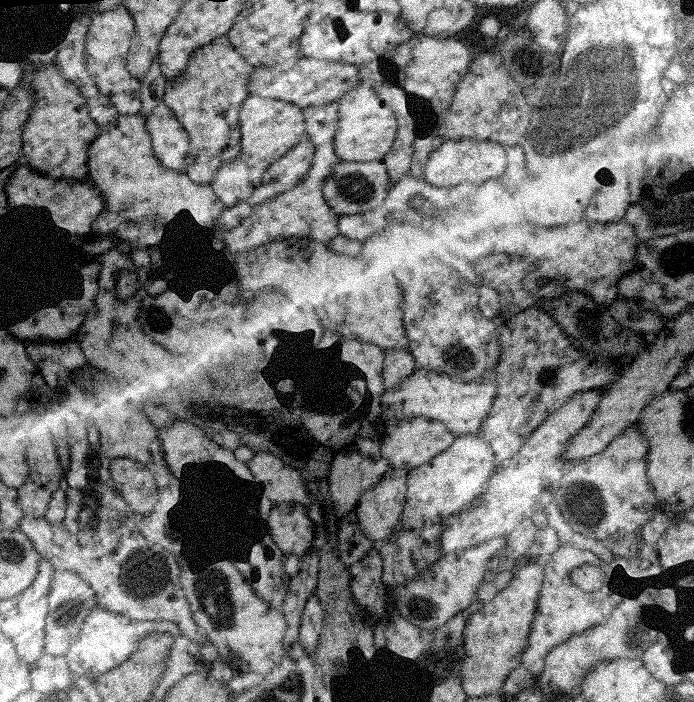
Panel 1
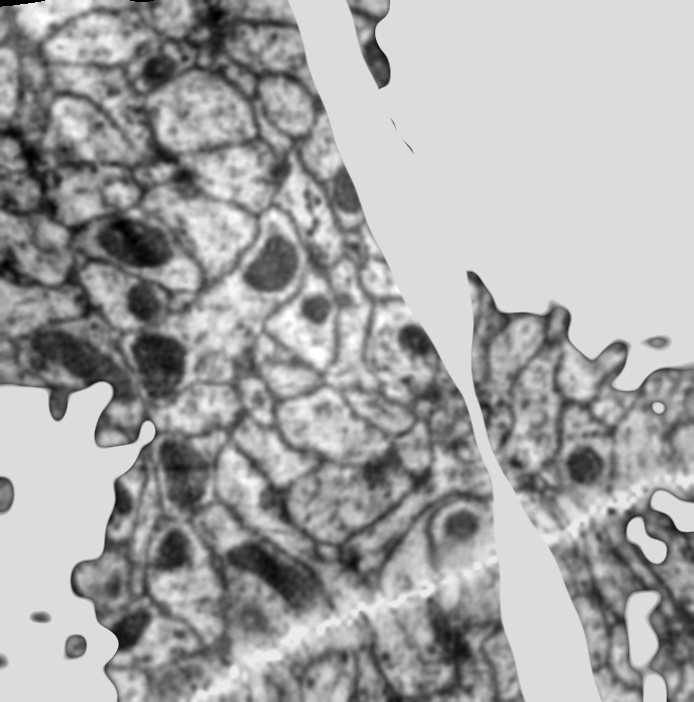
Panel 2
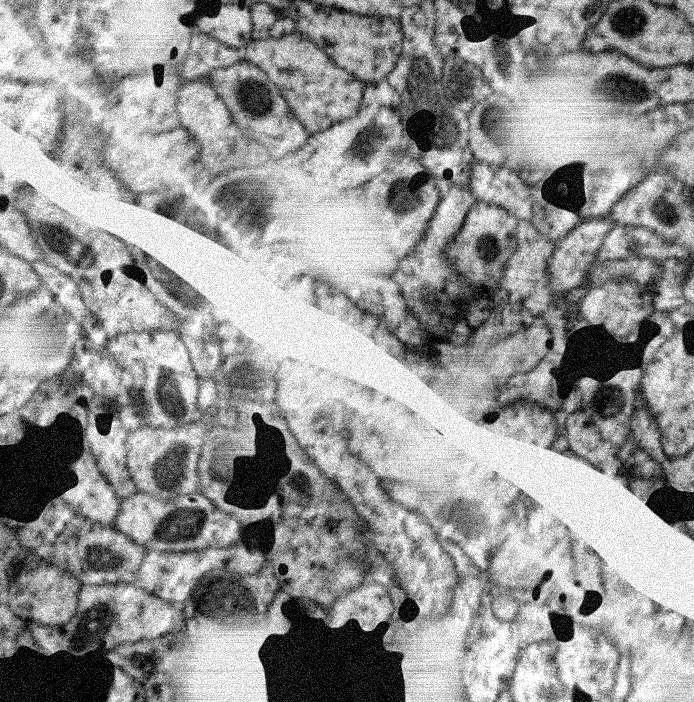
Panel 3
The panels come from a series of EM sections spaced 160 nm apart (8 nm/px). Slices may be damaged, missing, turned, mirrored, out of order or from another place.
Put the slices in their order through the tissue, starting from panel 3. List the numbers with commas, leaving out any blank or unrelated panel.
3, 2, 1

